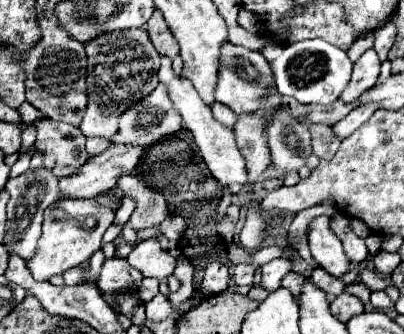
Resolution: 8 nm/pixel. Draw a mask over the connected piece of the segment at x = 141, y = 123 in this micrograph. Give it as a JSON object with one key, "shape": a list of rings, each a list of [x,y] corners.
{"shape":[[[158,85],[150,95],[146,95],[142,101],[134,103],[128,107],[120,117],[118,117],[118,133],[112,139],[112,145],[136,145],[136,147],[150,147],[156,141],[160,141],[166,135],[176,133],[178,129],[184,127],[184,121],[180,119],[178,111],[172,107],[166,87]]]}

